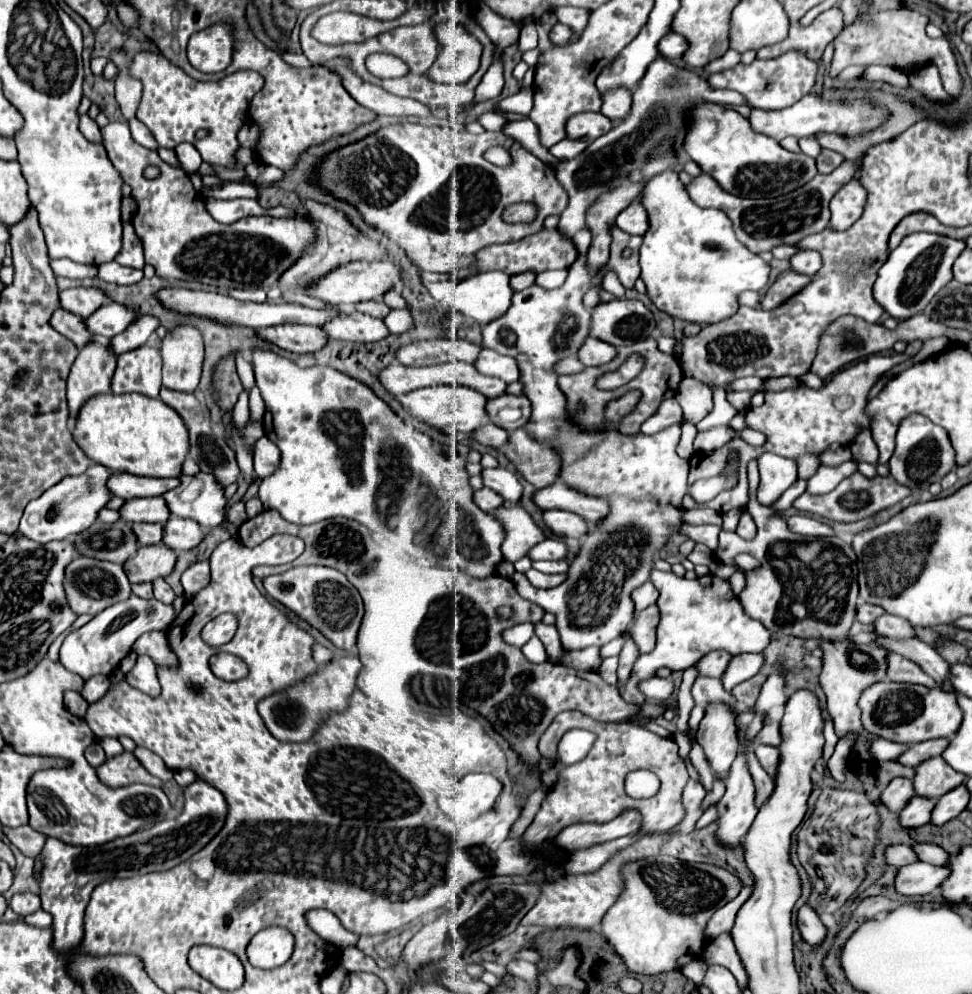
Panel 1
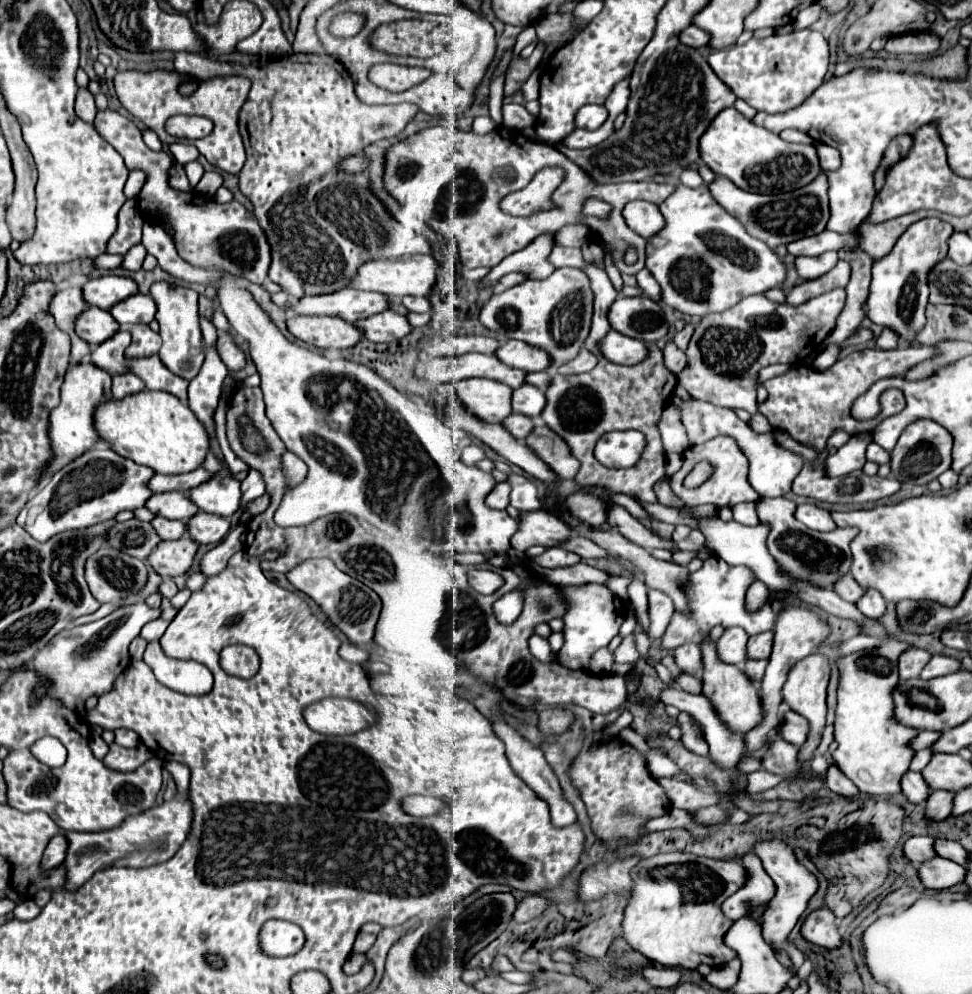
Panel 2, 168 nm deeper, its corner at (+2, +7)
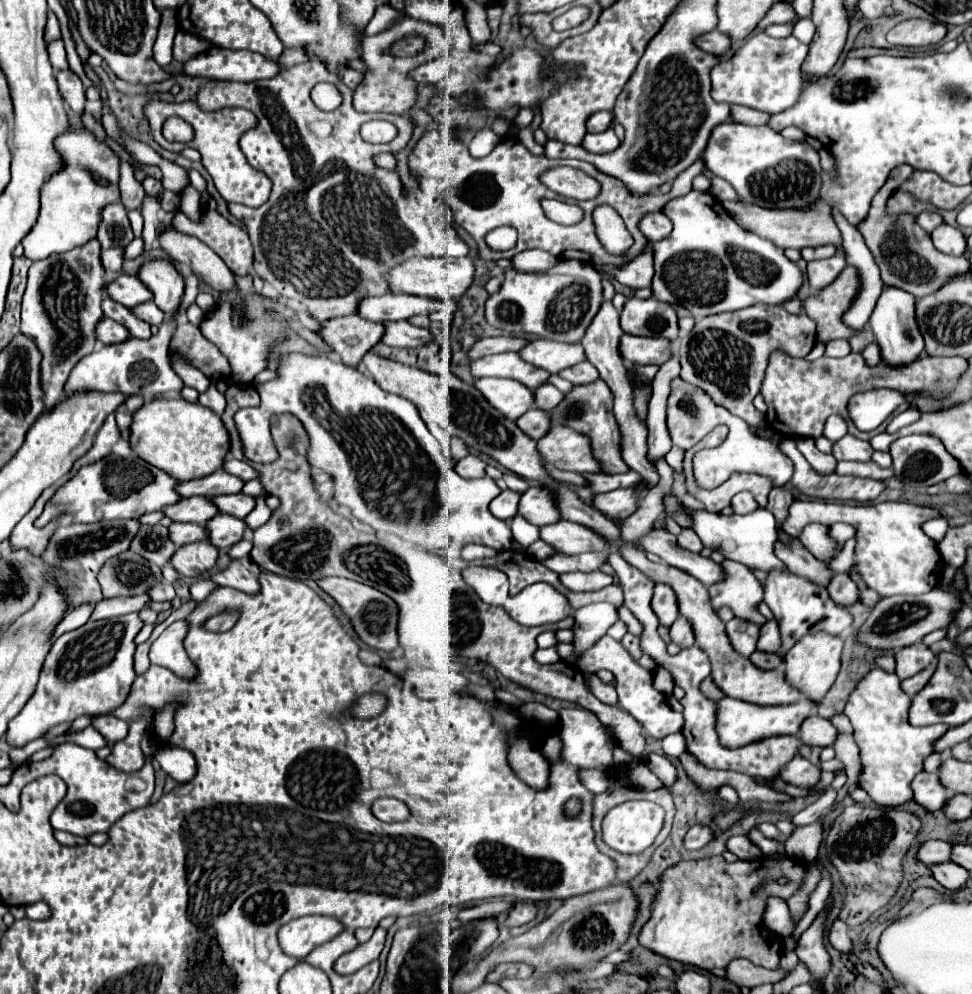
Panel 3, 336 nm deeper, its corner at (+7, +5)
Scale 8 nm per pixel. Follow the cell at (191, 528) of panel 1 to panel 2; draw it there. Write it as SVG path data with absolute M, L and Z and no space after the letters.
M197 512L187 522L187 534L197 544L213 544L213 542L219 542L227 534L227 530L229 530L229 520L223 518L223 516L217 516L217 514Z

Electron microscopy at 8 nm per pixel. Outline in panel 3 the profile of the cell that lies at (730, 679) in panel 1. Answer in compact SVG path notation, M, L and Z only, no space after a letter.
M768 620L762 626L760 640L758 640L758 650L762 650L762 652L780 652L780 646L782 646L782 636L780 636L778 622Z

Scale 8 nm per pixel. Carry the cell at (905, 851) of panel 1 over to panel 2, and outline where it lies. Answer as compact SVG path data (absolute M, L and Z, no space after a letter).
M911 836L911 838L907 838L905 844L903 844L903 854L915 864L921 864L921 862L933 858L935 856L933 838L931 836Z

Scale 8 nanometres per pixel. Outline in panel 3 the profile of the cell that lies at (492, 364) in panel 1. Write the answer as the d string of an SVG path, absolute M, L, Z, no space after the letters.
M532 340L528 348L520 350L520 356L538 368L548 368L548 372L558 374L564 368L580 364L586 360L586 352L582 344L564 344L554 340Z

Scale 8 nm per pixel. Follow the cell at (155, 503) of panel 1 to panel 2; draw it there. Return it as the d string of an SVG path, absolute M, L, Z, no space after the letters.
M161 492L161 494L153 494L147 502L145 508L151 510L155 516L163 516L169 520L189 520L195 512L197 506L193 502L189 502L187 494L183 492Z

